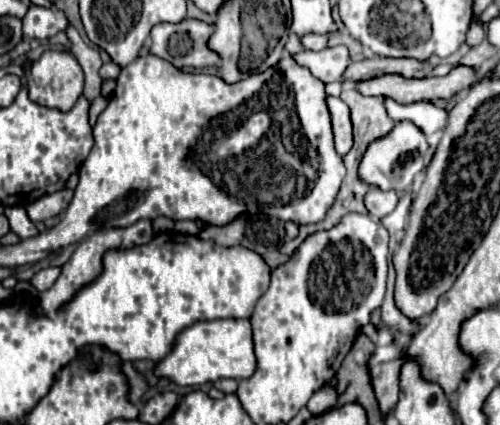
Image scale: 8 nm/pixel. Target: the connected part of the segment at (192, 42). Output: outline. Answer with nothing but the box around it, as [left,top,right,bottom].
[150,18,220,68]

